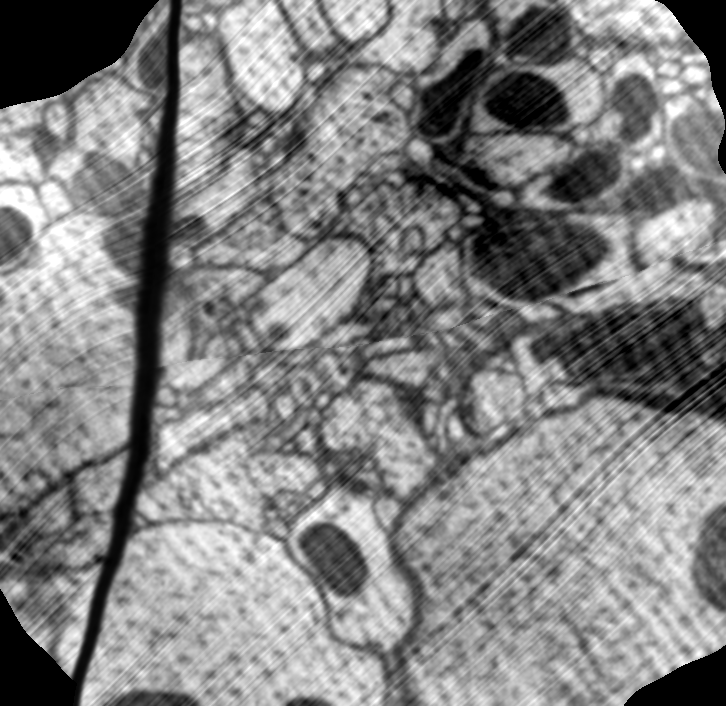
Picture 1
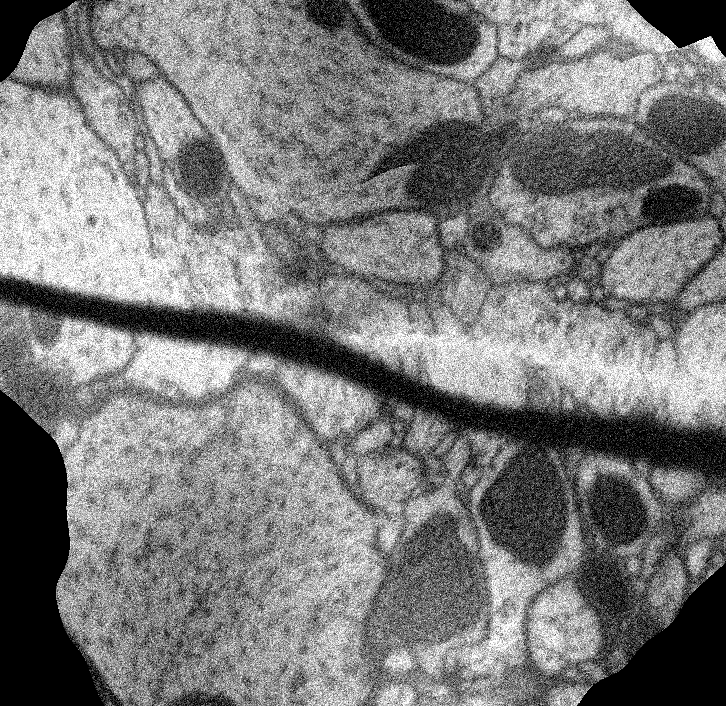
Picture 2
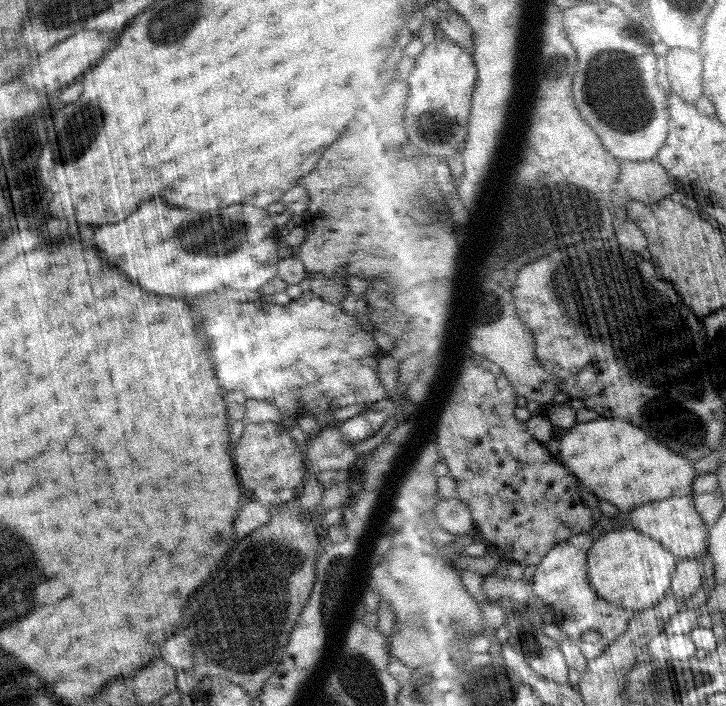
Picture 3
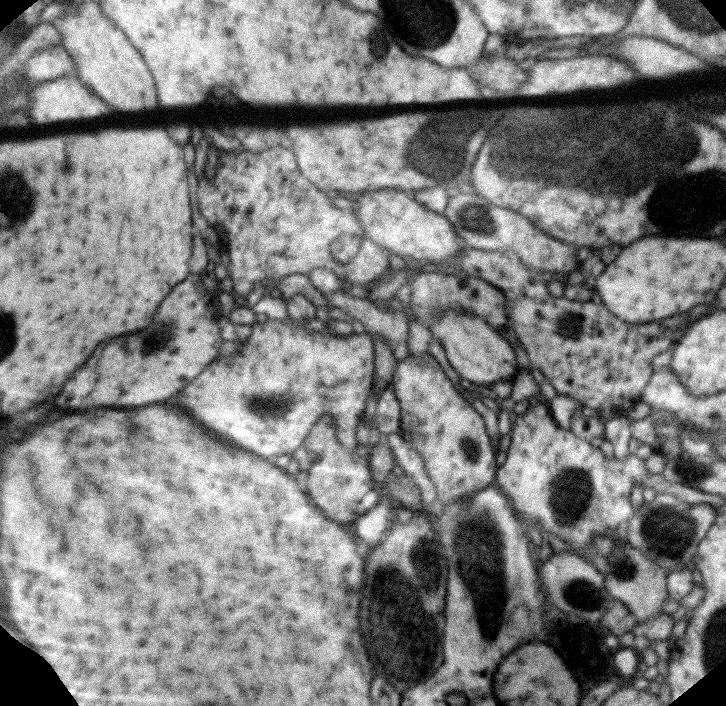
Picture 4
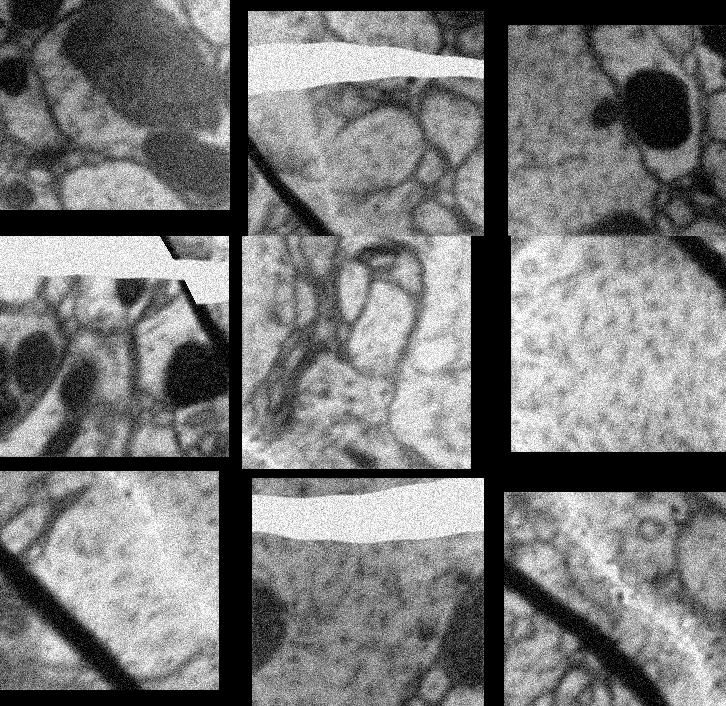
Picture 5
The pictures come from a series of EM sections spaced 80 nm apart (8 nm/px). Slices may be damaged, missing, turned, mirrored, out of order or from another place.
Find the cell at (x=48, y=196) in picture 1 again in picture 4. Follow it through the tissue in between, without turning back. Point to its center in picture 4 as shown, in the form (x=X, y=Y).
(x=501, y=74)

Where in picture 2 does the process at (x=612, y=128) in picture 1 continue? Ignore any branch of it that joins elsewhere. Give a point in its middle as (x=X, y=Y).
(x=710, y=512)

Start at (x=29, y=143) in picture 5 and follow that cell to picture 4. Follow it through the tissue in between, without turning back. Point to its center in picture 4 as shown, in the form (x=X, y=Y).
(x=484, y=225)

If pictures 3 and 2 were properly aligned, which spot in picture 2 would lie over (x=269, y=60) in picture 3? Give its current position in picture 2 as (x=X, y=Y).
(x=58, y=207)

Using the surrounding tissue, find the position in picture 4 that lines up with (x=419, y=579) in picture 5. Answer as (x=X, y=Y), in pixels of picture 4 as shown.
(x=319, y=616)

